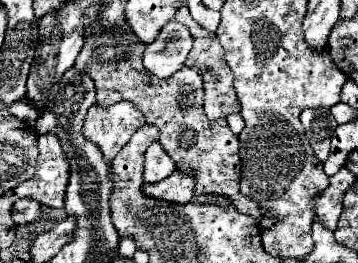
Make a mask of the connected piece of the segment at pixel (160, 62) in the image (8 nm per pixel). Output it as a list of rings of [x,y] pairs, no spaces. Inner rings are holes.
[[[168,26],[160,32],[154,44],[146,46],[144,68],[158,78],[168,78],[182,68],[182,60],[186,60],[190,48],[190,32],[182,26]]]

